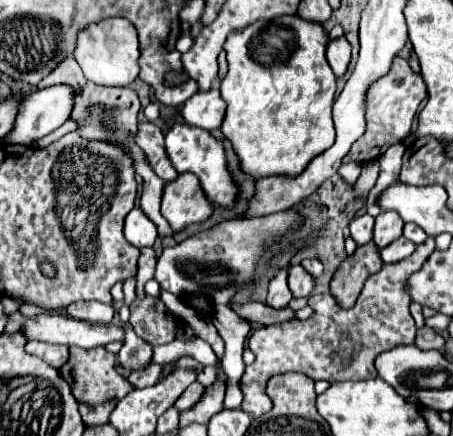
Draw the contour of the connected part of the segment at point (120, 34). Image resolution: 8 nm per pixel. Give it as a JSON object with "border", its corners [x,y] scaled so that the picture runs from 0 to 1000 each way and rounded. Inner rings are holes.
{"border":[[[236,41],[174,69],[161,124],[188,179],[223,197],[285,197],[307,174],[302,138],[311,119],[307,119],[302,69],[276,41]]]}

